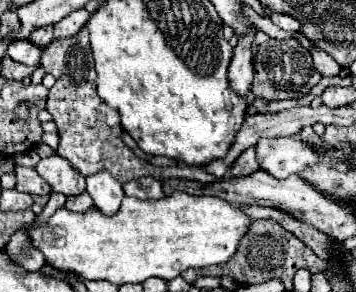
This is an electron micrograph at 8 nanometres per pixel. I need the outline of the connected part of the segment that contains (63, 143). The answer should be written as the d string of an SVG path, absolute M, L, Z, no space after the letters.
M82 28L82 32L72 38L54 38L42 56L42 68L56 78L56 84L52 86L48 96L46 110L52 114L58 126L58 156L66 158L74 168L80 170L82 176L108 170L112 176L116 176L116 180L120 180L120 184L126 184L132 178L142 178L148 174L152 176L156 172L150 162L138 158L124 144L118 112L114 108L108 108L96 94L96 72L86 28Z

